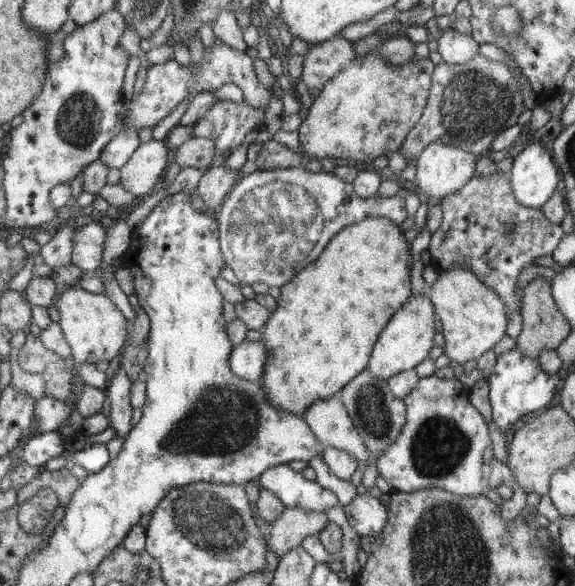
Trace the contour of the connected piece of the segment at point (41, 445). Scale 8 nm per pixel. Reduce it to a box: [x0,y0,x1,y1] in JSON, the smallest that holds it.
[22,431,65,466]

